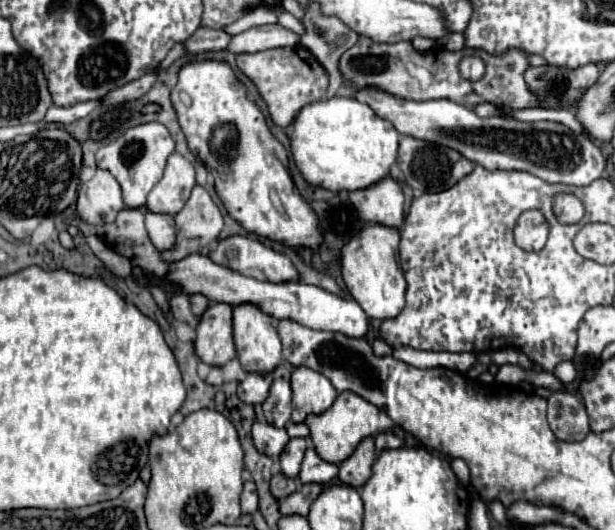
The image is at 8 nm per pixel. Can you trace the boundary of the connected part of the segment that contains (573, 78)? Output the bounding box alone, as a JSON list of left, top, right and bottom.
[523,64,599,110]

